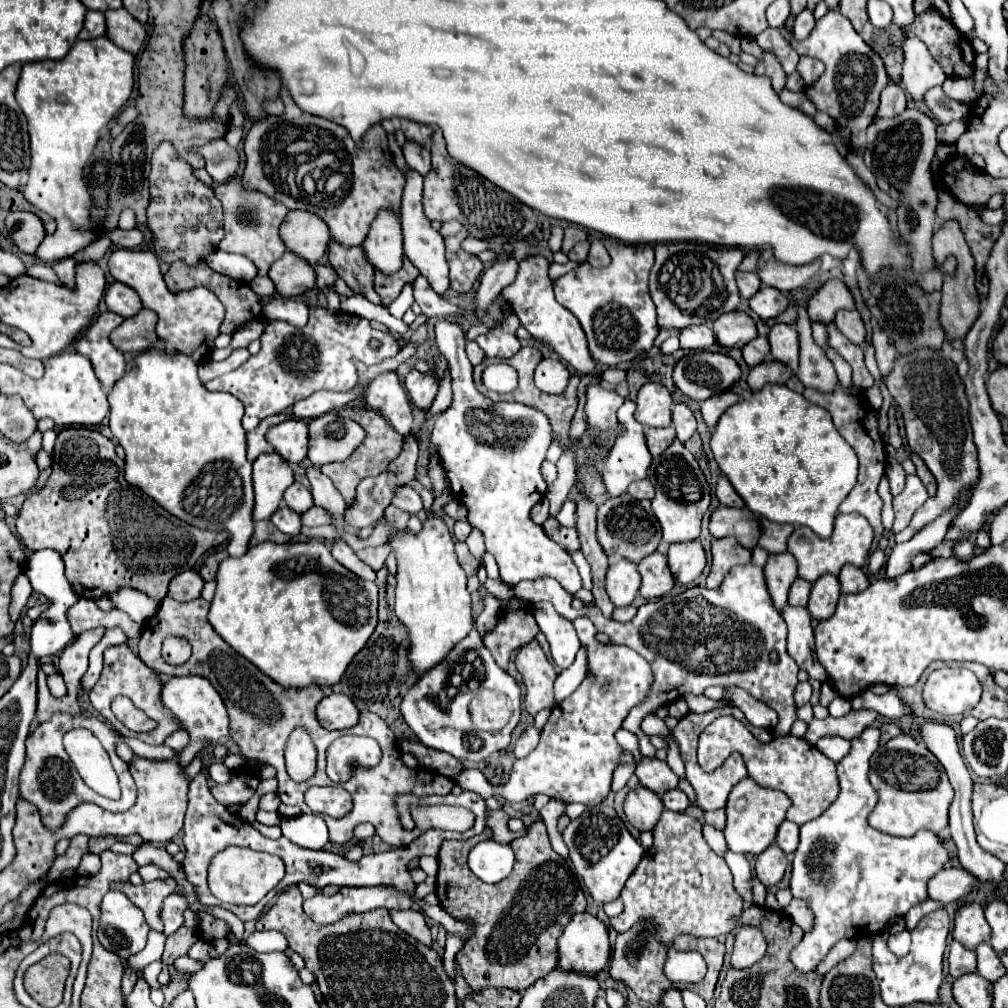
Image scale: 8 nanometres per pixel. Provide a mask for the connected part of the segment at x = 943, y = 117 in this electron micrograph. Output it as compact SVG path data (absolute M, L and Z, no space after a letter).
M940 86L932 88L930 92L926 92L926 106L940 120L940 124L948 124L952 120L962 120L968 114L966 104L946 98Z

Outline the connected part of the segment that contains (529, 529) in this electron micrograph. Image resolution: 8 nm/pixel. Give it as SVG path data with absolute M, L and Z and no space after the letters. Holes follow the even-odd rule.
M442 320L436 324L436 344L444 358L450 364L452 372L452 390L454 398L448 410L436 416L434 430L430 442L438 448L442 458L442 466L446 470L452 496L460 500L468 510L468 522L476 526L486 542L486 552L490 552L500 568L500 578L508 586L516 586L522 580L540 580L554 578L562 584L562 588L570 594L582 588L580 574L576 570L574 560L566 550L562 550L556 542L552 542L542 526L536 526L530 520L530 510L538 504L546 492L546 482L540 474L540 466L546 460L546 450L552 442L550 436L550 420L542 416L536 408L518 402L492 402L484 394L474 388L472 382L472 364L464 352L464 330L458 322ZM472 408L492 410L500 414L506 424L516 420L524 420L524 430L528 430L528 438L504 448L494 448L480 444L470 436L466 426L466 414Z

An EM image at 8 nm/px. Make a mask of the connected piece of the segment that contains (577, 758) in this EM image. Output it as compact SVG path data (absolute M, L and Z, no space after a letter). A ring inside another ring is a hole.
M580 616L574 620L574 628L578 632L580 642L588 648L588 672L594 674L594 678L586 678L574 694L570 694L566 700L556 704L552 708L552 714L542 728L540 744L530 752L528 758L516 760L510 772L510 780L502 786L492 785L478 769L464 771L458 778L457 783L463 790L470 790L480 794L484 800L491 796L500 796L506 802L524 802L528 796L534 794L546 794L548 798L562 800L566 804L570 802L580 802L586 806L598 806L610 792L610 782L612 782L612 772L618 766L618 758L622 748L618 746L614 732L622 726L624 718L628 716L630 708L636 706L638 702L644 700L644 696L650 690L652 684L652 670L650 664L634 650L626 646L606 646L596 640L596 628L588 616ZM608 682L610 690L606 694L600 692L600 686Z

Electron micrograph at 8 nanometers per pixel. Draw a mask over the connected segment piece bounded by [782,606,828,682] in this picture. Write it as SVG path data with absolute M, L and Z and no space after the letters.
M786 606L782 610L782 618L788 624L788 654L802 670L810 674L810 678L826 682L826 668L822 668L822 664L818 664L818 658L814 656L814 630L806 608Z

